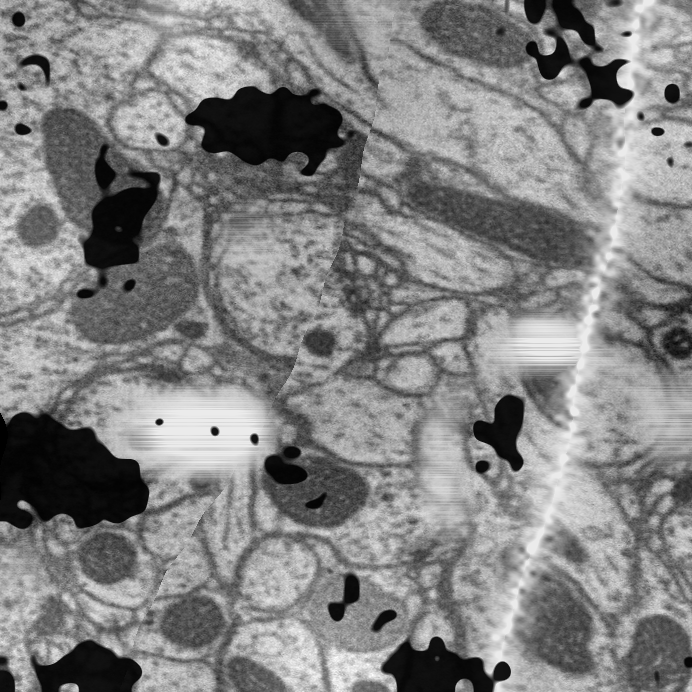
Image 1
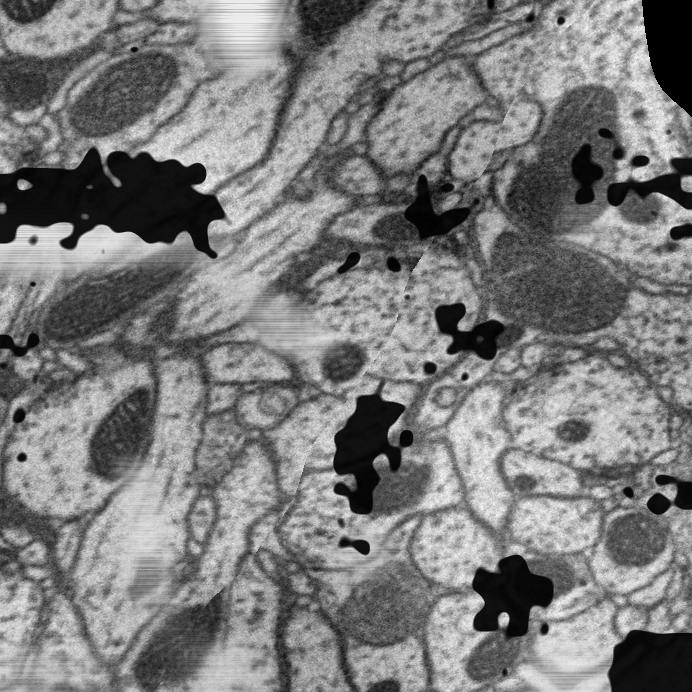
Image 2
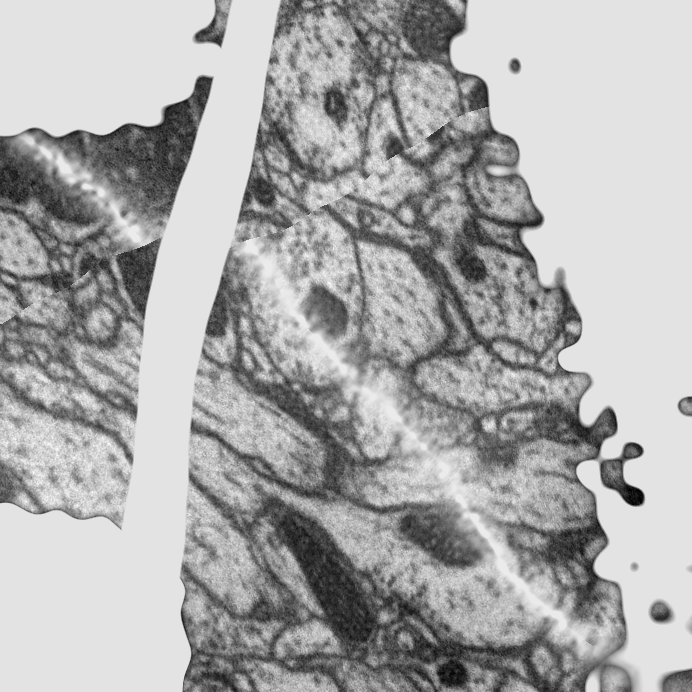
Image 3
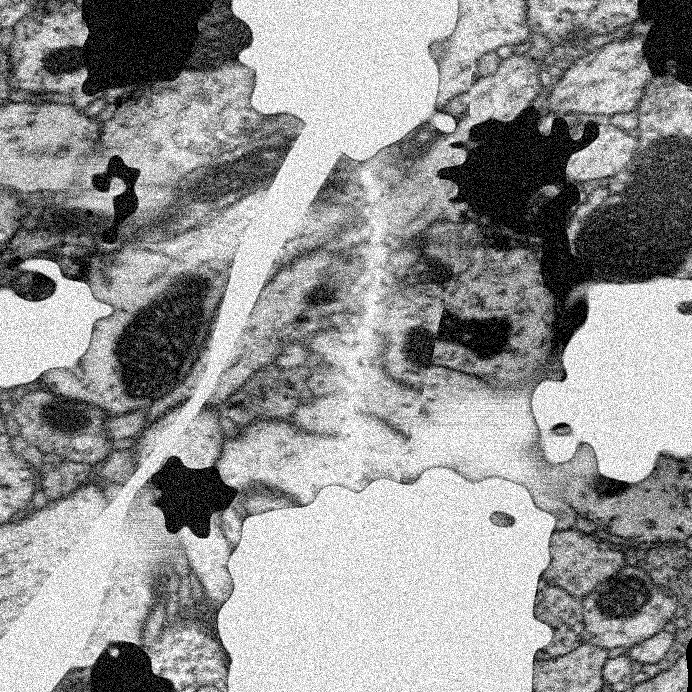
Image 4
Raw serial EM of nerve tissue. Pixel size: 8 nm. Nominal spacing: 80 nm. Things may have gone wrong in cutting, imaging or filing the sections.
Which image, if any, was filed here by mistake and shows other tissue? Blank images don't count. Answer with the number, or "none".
none

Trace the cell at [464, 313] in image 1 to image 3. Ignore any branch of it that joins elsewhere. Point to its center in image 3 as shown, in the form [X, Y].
[373, 423]

